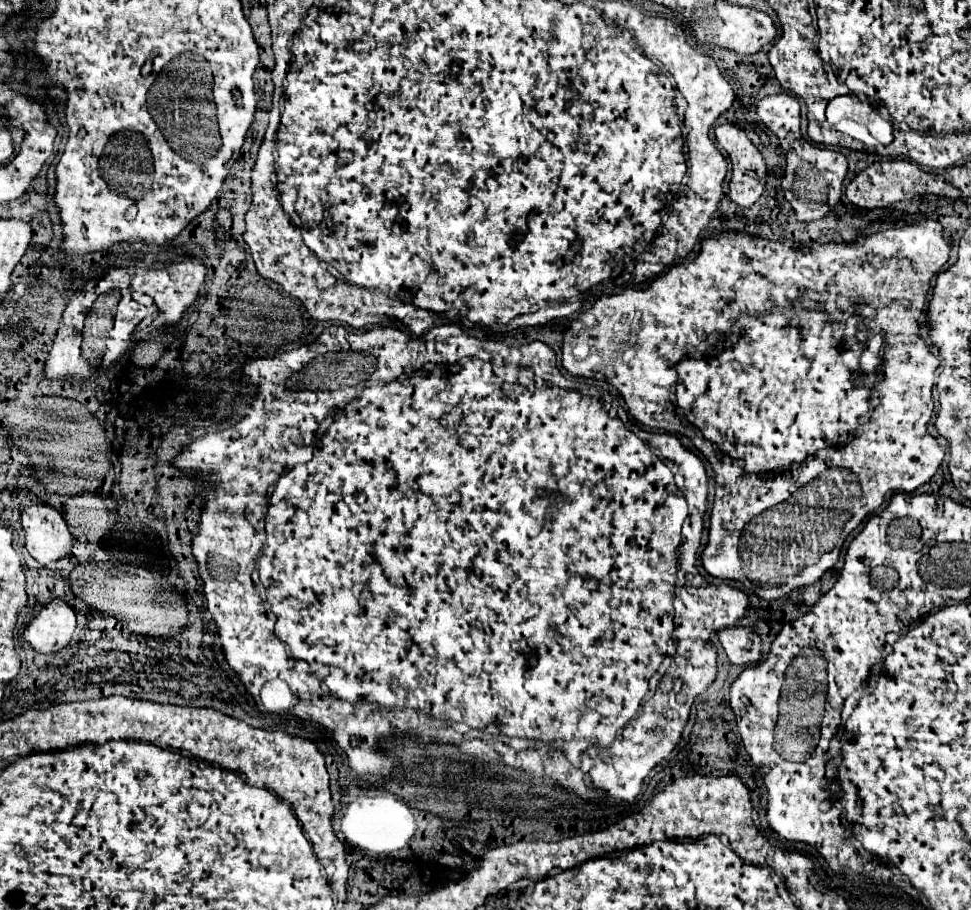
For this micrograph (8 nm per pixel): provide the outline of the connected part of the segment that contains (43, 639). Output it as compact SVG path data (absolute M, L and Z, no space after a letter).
M53 599L29 623L23 637L37 655L55 655L65 649L75 631L75 611L63 599Z

